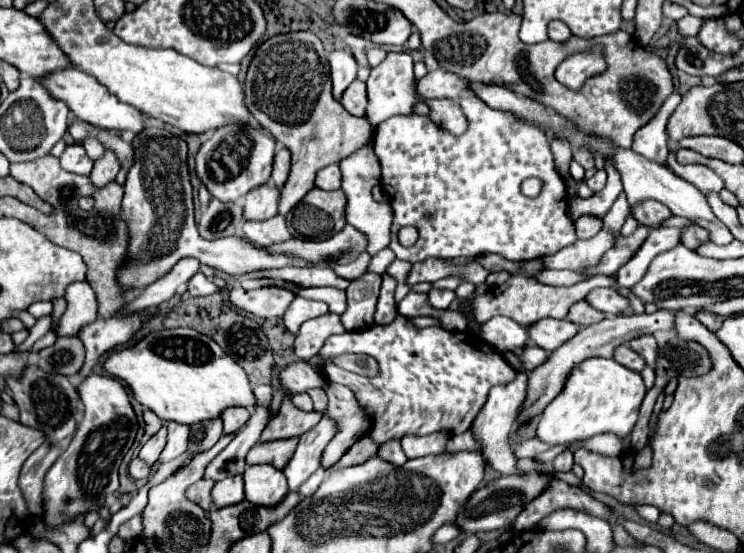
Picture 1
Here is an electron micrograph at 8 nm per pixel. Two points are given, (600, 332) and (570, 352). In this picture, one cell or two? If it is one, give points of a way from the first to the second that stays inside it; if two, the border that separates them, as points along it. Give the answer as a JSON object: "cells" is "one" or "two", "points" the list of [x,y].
{"cells":"one","points":[[590,341]]}

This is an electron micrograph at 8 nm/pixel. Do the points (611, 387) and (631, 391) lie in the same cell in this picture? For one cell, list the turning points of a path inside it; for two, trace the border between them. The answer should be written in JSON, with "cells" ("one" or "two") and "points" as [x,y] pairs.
{"cells":"one","points":[[631,389]]}

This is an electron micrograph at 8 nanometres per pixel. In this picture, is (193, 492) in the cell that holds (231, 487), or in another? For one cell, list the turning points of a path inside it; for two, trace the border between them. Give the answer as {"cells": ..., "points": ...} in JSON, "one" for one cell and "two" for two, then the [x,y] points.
{"cells":"two","points":[[214,508],[213,500],[211,499],[211,493],[214,489],[214,486],[216,485],[216,482]]}

